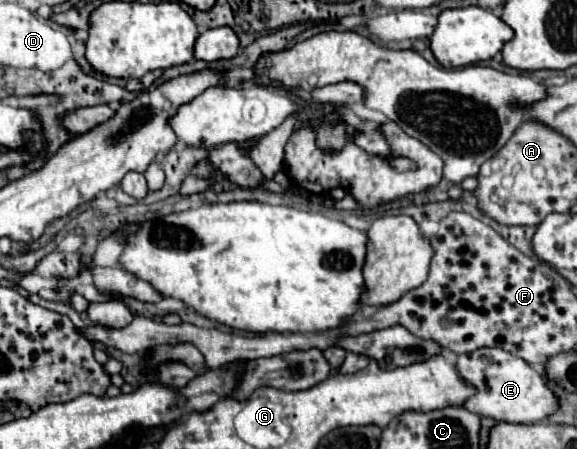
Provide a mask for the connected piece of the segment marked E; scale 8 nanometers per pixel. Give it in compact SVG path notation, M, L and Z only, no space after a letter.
M484 347L472 353L464 353L456 363L458 371L462 371L462 377L470 379L470 383L478 387L478 395L470 397L462 405L476 415L486 415L508 423L538 423L556 413L560 407L560 399L546 385L542 373L500 347Z

